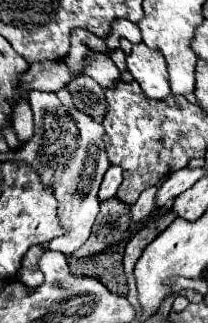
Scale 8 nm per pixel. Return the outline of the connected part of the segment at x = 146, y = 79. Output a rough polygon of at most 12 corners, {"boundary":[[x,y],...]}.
{"boundary":[[143,43],[127,55],[127,71],[145,97],[167,97],[167,63]]}

